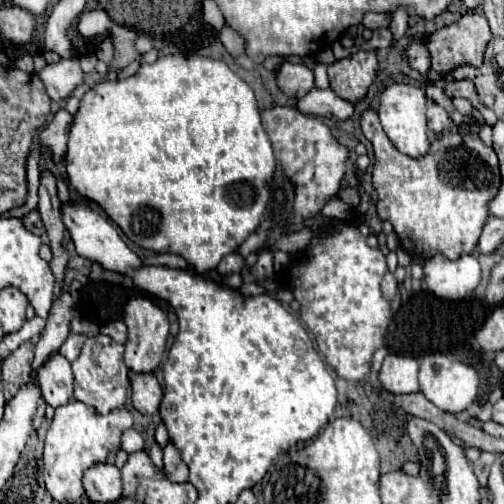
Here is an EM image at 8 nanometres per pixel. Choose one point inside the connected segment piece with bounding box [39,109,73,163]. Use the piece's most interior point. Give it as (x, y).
(53, 138)

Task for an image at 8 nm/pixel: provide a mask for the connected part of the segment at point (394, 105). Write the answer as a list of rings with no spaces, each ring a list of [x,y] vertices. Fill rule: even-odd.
[[[391,83],[389,87],[383,89],[379,97],[379,119],[381,125],[389,137],[389,141],[405,155],[419,159],[427,153],[429,149],[429,139],[427,139],[427,97],[421,87],[405,85],[405,83]]]

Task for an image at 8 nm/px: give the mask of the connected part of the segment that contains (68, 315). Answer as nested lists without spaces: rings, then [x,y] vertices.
[[[63,293],[59,299],[53,301],[51,313],[47,317],[47,325],[41,331],[41,337],[35,345],[35,361],[33,361],[33,375],[39,365],[45,363],[45,359],[59,351],[59,347],[69,337],[69,323],[75,315],[75,301],[69,293]]]

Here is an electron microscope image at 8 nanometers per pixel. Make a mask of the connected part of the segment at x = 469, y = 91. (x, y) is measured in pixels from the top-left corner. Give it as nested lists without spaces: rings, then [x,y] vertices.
[[[471,79],[453,81],[453,83],[445,89],[445,93],[447,93],[449,97],[463,97],[463,99],[469,99],[475,109],[479,109],[479,111],[483,109],[483,105],[481,105],[481,101],[479,101],[479,91],[477,91],[477,87],[475,87],[475,83],[473,83]]]

